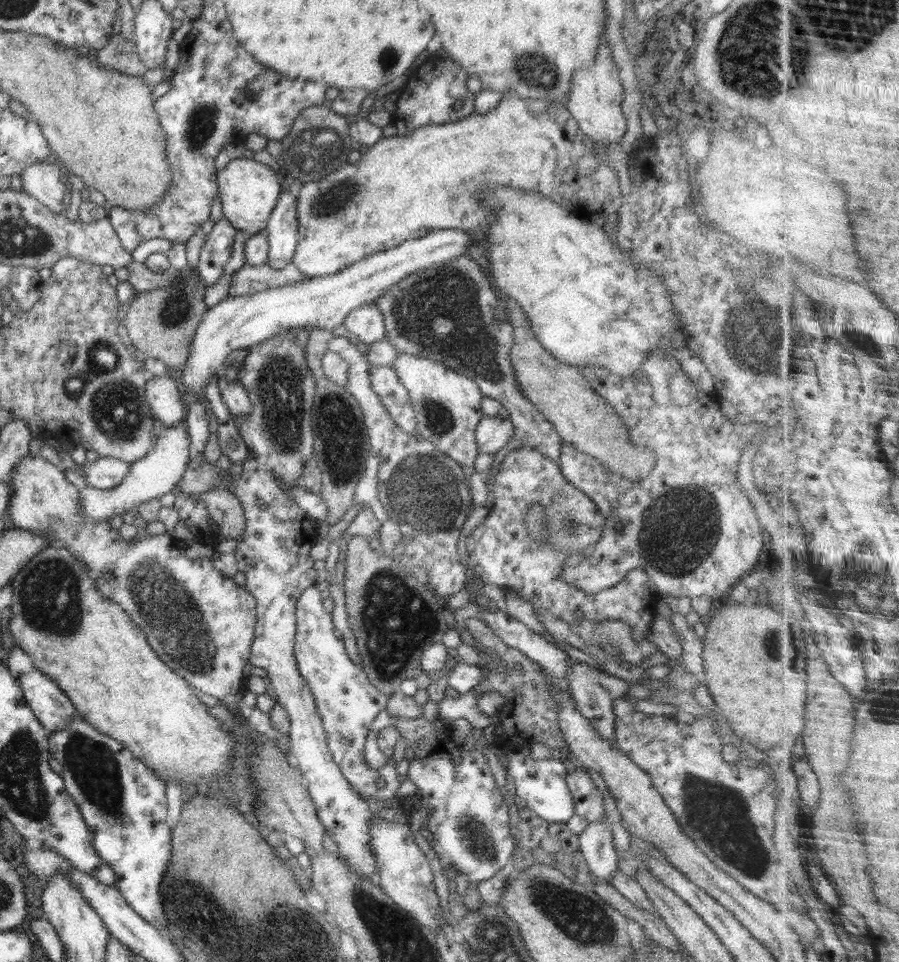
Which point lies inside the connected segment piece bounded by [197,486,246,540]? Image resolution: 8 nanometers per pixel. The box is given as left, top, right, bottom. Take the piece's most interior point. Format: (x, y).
(224, 508)

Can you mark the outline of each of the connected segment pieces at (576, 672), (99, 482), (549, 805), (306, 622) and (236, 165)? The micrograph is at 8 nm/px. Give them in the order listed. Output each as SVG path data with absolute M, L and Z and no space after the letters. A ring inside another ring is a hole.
M574 659L574 664L569 666L566 679L570 687L571 698L575 701L575 707L580 711L580 714L590 722L594 730L597 730L617 748L617 744L615 744L615 714L613 704L615 698L627 695L630 686L636 683L609 675L576 659Z
M98 458L95 462L79 465L88 485L100 490L110 490L117 487L126 473L130 470L132 462L124 462L116 458Z
M517 748L507 752L507 774L514 780L517 795L526 802L526 807L533 810L540 818L548 822L567 822L574 812L574 799L566 784L566 766L556 759L534 759L528 748Z
M322 584L310 586L303 594L298 598L295 606L296 617L296 630L295 630L295 645L294 645L294 658L299 668L300 674L304 677L304 680L309 686L310 692L315 700L315 705L318 714L323 724L323 729L327 734L327 747L331 750L333 755L333 761L339 766L341 773L346 777L346 780L351 783L353 789L358 791L364 796L373 796L377 800L386 803L397 798L396 792L400 786L400 778L396 772L396 764L391 757L393 756L395 744L400 734L396 732L395 726L390 728L382 728L376 736L378 748L388 757L386 764L376 770L372 770L367 765L365 759L364 745L367 739L368 731L370 730L373 720L376 715L386 706L389 695L382 694L367 677L367 674L362 668L353 664L348 654L346 654L344 642L338 640L334 635L334 623L332 622L332 613L328 613L324 609L322 603ZM383 778L386 781L384 787L378 787L377 780Z
M246 157L232 159L217 173L217 184L222 203L223 217L227 218L233 227L241 230L248 237L263 232L270 220L270 215L276 206L280 184L278 176L272 168Z

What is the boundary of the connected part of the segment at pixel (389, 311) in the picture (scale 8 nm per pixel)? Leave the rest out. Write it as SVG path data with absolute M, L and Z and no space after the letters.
M462 255L401 278L375 298L373 304L384 315L385 337L396 350L441 362L471 378L483 396L503 404L509 412L509 421L514 424L515 436L503 446L502 454L530 447L558 464L563 440L553 424L526 398L514 376L509 358L513 328L506 321L503 299L492 290L484 268Z

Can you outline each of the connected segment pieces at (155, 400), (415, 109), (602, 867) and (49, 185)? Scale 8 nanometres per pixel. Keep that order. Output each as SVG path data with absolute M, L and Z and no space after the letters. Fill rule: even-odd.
M167 373L149 376L145 384L145 397L156 421L160 420L168 427L184 424L184 396L180 393L180 386Z
M434 55L429 57L420 67L414 68L413 73L408 77L404 87L394 96L397 106L393 115L393 124L397 128L398 135L405 135L415 128L429 124L446 124L454 121L461 121L474 113L474 98L476 93L471 93L466 87L469 75L452 58L441 58ZM461 99L464 107L460 111L454 110L454 103Z
M607 816L593 822L579 835L582 854L591 874L611 886L612 873L618 871L617 851L612 842L612 826Z
M52 160L28 166L19 176L22 179L22 187L30 196L52 212L65 216L65 209L69 205L67 197L69 185L62 183L61 175L59 163Z

